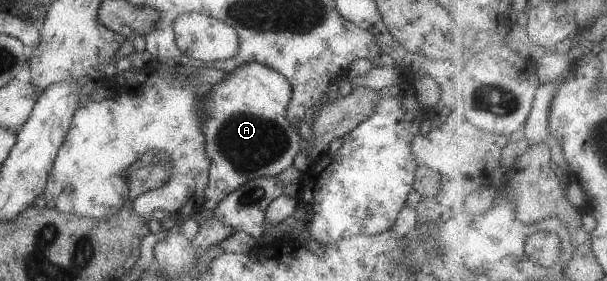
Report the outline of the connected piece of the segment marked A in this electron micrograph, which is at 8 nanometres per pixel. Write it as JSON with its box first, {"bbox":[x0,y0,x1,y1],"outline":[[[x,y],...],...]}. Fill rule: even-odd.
{"bbox":[203,62,303,210],"outline":[[[259,62],[244,63],[203,94],[203,136],[206,137],[206,156],[210,159],[209,183],[203,207],[212,210],[221,200],[244,183],[258,177],[277,177],[292,166],[294,156],[303,146],[303,139],[286,118],[293,90],[285,76]]]}

